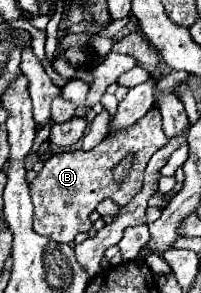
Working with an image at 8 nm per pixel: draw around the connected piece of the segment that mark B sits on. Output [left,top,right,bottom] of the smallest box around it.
[31,107,167,243]

